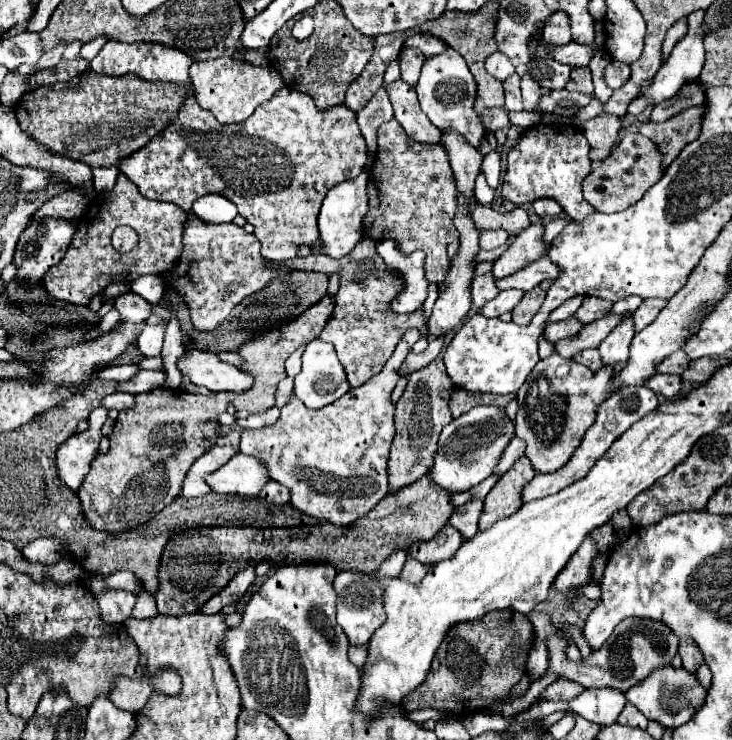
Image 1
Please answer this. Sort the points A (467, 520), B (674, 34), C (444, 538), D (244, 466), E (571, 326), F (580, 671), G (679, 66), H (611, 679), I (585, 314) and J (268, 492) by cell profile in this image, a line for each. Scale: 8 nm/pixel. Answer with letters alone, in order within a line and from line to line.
A
B
C
D
E
F H
G
I
J

